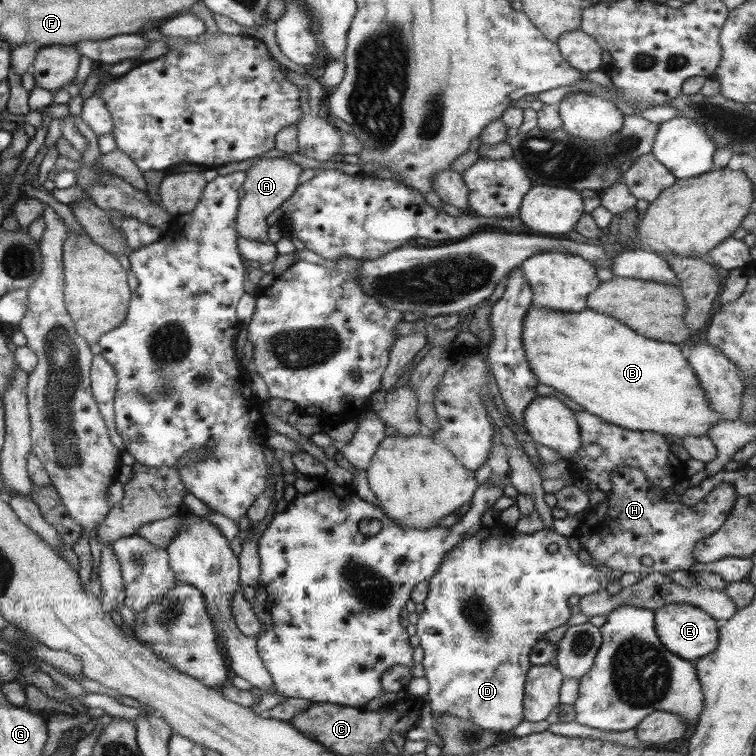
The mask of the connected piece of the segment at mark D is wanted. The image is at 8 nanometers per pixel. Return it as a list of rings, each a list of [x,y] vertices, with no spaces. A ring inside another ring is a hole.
[[[498,520],[491,526],[480,522],[468,537],[442,556],[436,571],[426,580],[423,611],[414,625],[418,647],[423,650],[421,664],[429,685],[427,695],[431,716],[437,720],[451,714],[496,734],[512,731],[524,720],[522,700],[532,647],[544,638],[546,632],[567,621],[569,596],[582,597],[605,591],[605,586],[616,577],[615,572],[594,566],[582,556],[573,554],[567,545],[567,537],[551,529],[543,528],[523,535]],[[549,544],[557,544],[553,553],[547,551]]]

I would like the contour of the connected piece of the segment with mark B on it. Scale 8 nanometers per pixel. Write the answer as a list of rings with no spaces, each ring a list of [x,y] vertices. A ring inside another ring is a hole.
[[[530,305],[529,310],[525,312],[522,318],[520,337],[529,370],[533,373],[533,376],[538,380],[539,384],[545,384],[545,386],[549,386],[549,388],[553,388],[553,390],[558,390],[559,394],[563,394],[563,396],[567,396],[571,402],[579,404],[585,412],[597,416],[597,418],[609,424],[614,424],[615,426],[630,431],[656,432],[662,434],[667,443],[670,442],[680,446],[682,436],[707,435],[708,428],[719,421],[716,412],[713,412],[708,407],[693,369],[689,366],[686,359],[681,356],[679,345],[669,344],[665,341],[651,340],[648,337],[641,336],[633,332],[633,329],[621,324],[621,321],[617,321],[615,318],[607,316],[605,313],[594,312],[589,309],[585,309],[581,312],[553,312],[547,310],[547,308],[535,308],[535,306]]]

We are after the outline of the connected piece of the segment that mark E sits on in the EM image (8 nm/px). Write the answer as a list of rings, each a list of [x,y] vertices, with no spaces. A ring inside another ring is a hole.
[[[685,603],[664,604],[653,611],[654,627],[659,643],[671,655],[685,661],[697,660],[707,656],[717,648],[718,626],[714,618],[696,606]]]

